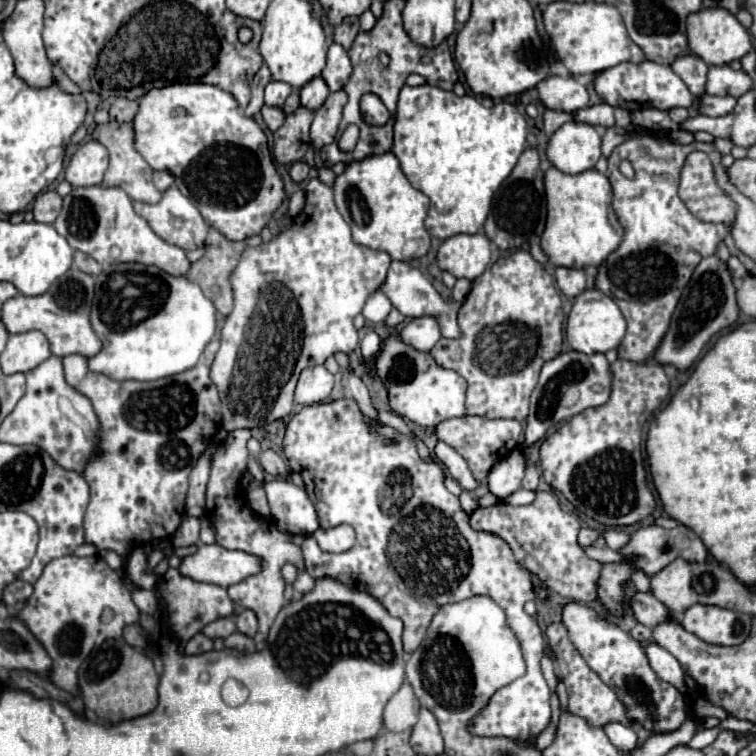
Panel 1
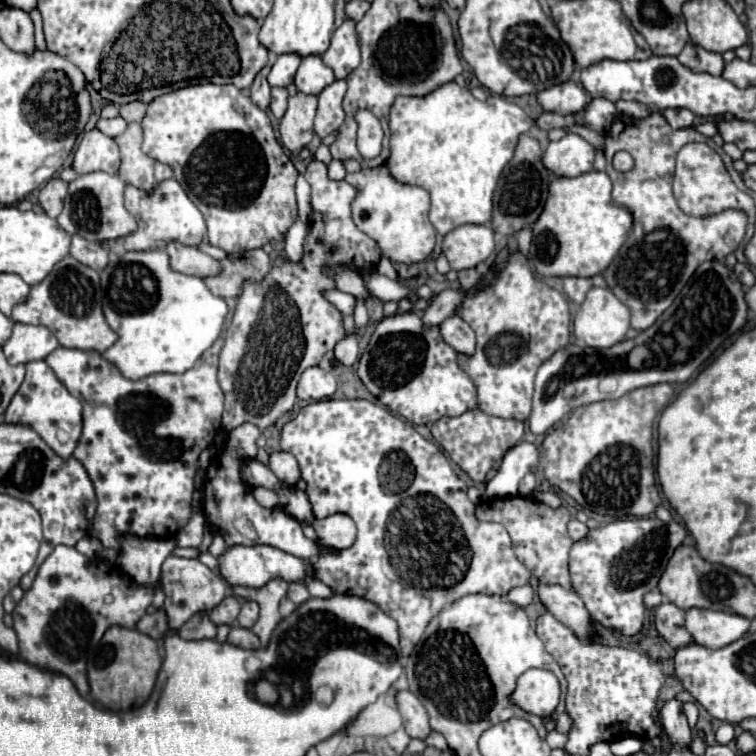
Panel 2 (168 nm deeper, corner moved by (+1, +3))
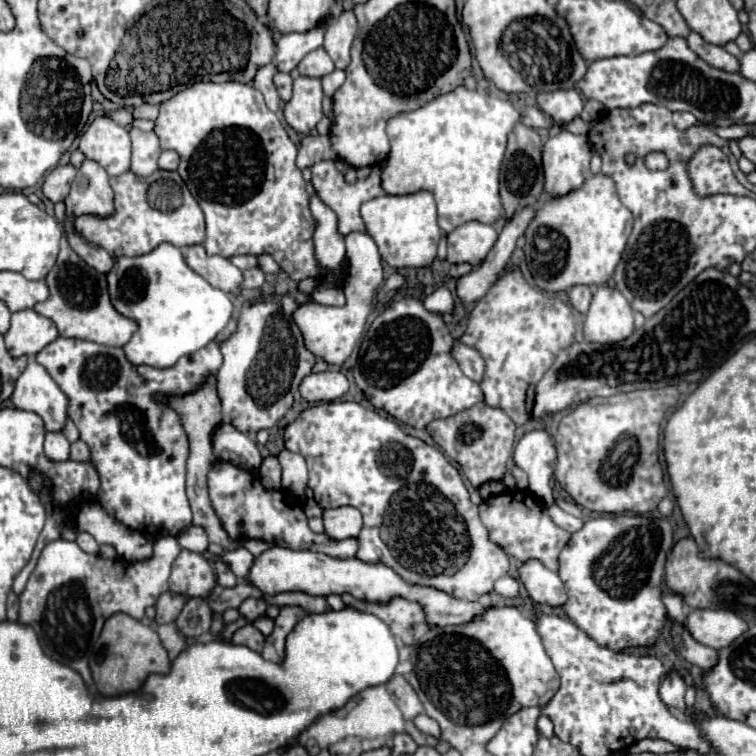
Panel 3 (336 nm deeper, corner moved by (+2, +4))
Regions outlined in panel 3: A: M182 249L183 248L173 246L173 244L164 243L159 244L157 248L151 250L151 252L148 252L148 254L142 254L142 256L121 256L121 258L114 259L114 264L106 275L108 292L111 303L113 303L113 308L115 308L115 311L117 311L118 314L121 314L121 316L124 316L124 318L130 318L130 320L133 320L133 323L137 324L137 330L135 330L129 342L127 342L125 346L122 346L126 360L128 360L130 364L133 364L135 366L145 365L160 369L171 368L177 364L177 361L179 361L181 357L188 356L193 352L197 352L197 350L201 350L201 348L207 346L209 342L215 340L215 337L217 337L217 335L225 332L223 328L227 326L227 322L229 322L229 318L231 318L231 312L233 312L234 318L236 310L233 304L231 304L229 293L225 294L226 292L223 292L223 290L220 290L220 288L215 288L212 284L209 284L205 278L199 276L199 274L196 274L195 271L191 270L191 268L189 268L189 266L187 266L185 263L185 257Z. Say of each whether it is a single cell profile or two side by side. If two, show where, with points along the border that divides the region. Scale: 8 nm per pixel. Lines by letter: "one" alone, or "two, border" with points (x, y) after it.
A: one

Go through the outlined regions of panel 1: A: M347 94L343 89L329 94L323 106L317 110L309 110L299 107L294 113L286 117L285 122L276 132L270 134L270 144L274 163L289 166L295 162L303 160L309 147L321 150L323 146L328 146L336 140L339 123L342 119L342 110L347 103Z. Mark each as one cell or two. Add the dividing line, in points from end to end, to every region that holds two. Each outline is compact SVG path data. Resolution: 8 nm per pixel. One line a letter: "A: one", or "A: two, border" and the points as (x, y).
A: two, border (314, 111), (313, 119), (309, 126), (309, 144), (311, 146)

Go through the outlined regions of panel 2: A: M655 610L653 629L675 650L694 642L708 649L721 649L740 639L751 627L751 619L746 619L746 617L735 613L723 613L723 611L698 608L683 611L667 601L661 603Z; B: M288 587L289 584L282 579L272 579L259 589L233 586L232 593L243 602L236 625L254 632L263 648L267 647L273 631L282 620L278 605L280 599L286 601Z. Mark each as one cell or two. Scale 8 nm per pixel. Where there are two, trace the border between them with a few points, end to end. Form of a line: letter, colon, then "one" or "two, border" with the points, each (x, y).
A: two, border (684, 611), (684, 627), (694, 641)
B: two, border (242, 601), (250, 599), (258, 606), (258, 617), (251, 629)

